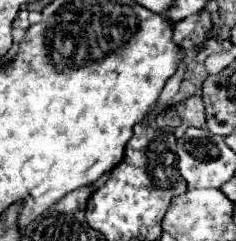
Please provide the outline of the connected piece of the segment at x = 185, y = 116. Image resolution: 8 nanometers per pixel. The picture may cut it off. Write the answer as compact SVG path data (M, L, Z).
M193 95L191 99L175 105L175 111L181 119L181 127L205 127L205 107L201 95Z

